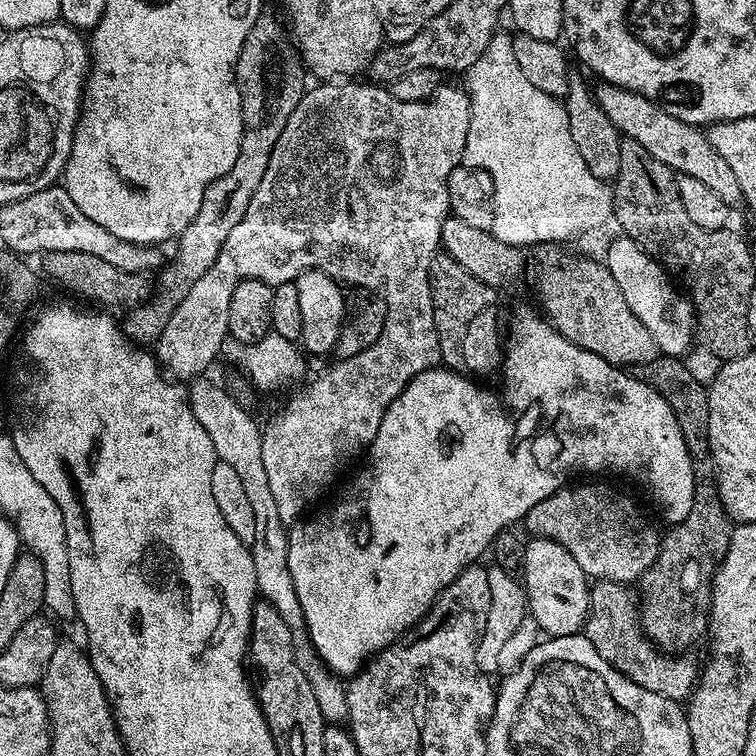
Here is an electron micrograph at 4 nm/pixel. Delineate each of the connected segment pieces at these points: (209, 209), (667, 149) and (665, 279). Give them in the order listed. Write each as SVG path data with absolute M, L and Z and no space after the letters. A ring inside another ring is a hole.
M262 14L254 22L246 34L246 42L242 42L242 54L238 54L236 63L236 85L242 98L242 142L238 158L234 158L234 166L230 166L222 178L206 186L198 214L194 214L190 226L186 226L175 241L176 257L173 260L171 257L170 262L159 269L160 284L158 280L152 299L131 309L125 315L128 317L122 320L124 333L137 346L152 346L159 341L170 314L174 314L182 298L190 294L190 286L194 286L194 282L198 282L198 278L214 266L218 250L222 250L230 230L242 222L242 214L246 214L246 206L250 206L250 198L254 198L254 190L258 190L266 174L266 166L270 166L274 142L278 142L286 122L290 122L290 114L294 114L294 106L298 106L304 97L306 69L293 37L283 23L280 25L268 15Z
M603 82L597 85L594 88L596 100L602 106L602 110L606 110L606 118L614 122L621 137L638 142L638 146L645 147L650 154L654 154L654 158L658 158L658 162L670 166L673 172L698 178L698 182L706 182L706 186L710 186L710 190L718 193L718 198L722 198L722 202L729 206L736 206L736 203L739 205L743 201L742 186L738 186L738 177L734 175L734 169L726 163L722 154L718 154L718 150L714 150L703 127L674 118L674 114L662 110L662 106L637 92L616 88Z
M623 234L617 237L602 260L608 265L610 274L614 274L614 282L618 282L618 290L622 290L626 306L630 306L638 322L642 322L642 326L650 330L663 355L683 357L693 347L698 336L696 312L692 309L691 299L677 287L673 277L661 266L659 260L645 248L638 246L636 240Z

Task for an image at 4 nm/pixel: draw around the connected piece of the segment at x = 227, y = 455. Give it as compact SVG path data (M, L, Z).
M196 378L190 384L190 403L192 412L202 422L202 428L206 434L210 434L210 442L214 442L214 450L219 463L226 466L234 466L238 478L242 478L242 490L246 490L246 499L250 502L250 510L254 510L254 538L250 545L252 557L254 558L254 574L256 575L256 591L263 599L268 600L282 619L286 626L293 630L304 628L304 615L302 614L302 602L298 602L298 594L294 591L294 578L290 578L290 562L288 561L288 528L278 516L278 505L274 502L274 493L270 490L270 481L266 478L266 465L262 460L262 428L256 420L240 408L240 404L232 396L227 396L214 381L209 378Z

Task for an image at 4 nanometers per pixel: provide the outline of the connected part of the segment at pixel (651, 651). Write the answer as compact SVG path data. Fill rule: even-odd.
M597 580L590 588L590 606L588 620L582 629L583 635L630 682L642 686L646 690L654 690L654 694L662 694L662 698L670 698L677 702L687 701L696 687L701 665L696 664L692 654L669 654L661 652L648 639L640 626L640 610L638 596L627 584Z

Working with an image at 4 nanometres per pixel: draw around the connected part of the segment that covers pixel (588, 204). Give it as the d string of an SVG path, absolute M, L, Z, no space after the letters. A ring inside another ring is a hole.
M497 31L490 46L470 66L466 73L466 91L472 103L469 134L466 137L463 163L480 168L494 182L494 226L492 237L515 248L545 244L559 245L575 236L584 236L613 219L612 188L605 181L594 178L586 166L586 158L578 152L574 138L570 138L570 118L557 97L544 94L538 86L522 74L522 66L514 58L512 36Z

